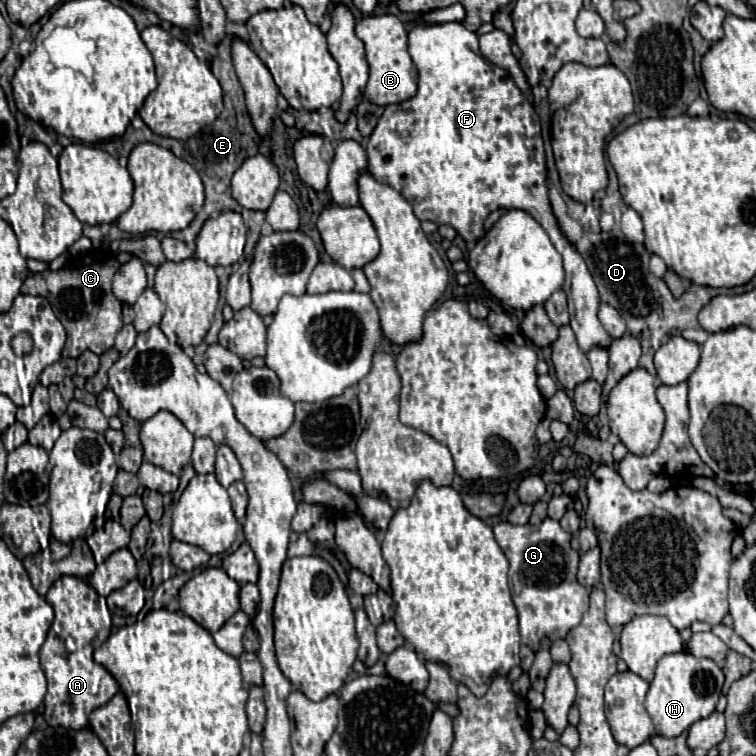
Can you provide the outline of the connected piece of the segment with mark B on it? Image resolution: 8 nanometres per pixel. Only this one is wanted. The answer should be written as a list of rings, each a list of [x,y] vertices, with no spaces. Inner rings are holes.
[[[390,13],[368,15],[356,23],[356,35],[366,45],[366,61],[370,67],[370,77],[364,89],[364,97],[374,105],[392,105],[402,103],[416,93],[416,67],[406,49],[406,29],[404,23]]]

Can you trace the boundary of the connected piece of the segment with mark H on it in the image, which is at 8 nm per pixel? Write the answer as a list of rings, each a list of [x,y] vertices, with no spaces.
[[[688,653],[664,655],[658,661],[656,677],[650,683],[644,701],[646,711],[654,721],[656,733],[662,737],[678,737],[680,733],[688,731],[694,721],[714,713],[722,685],[724,685],[724,673],[714,661],[696,659]]]

